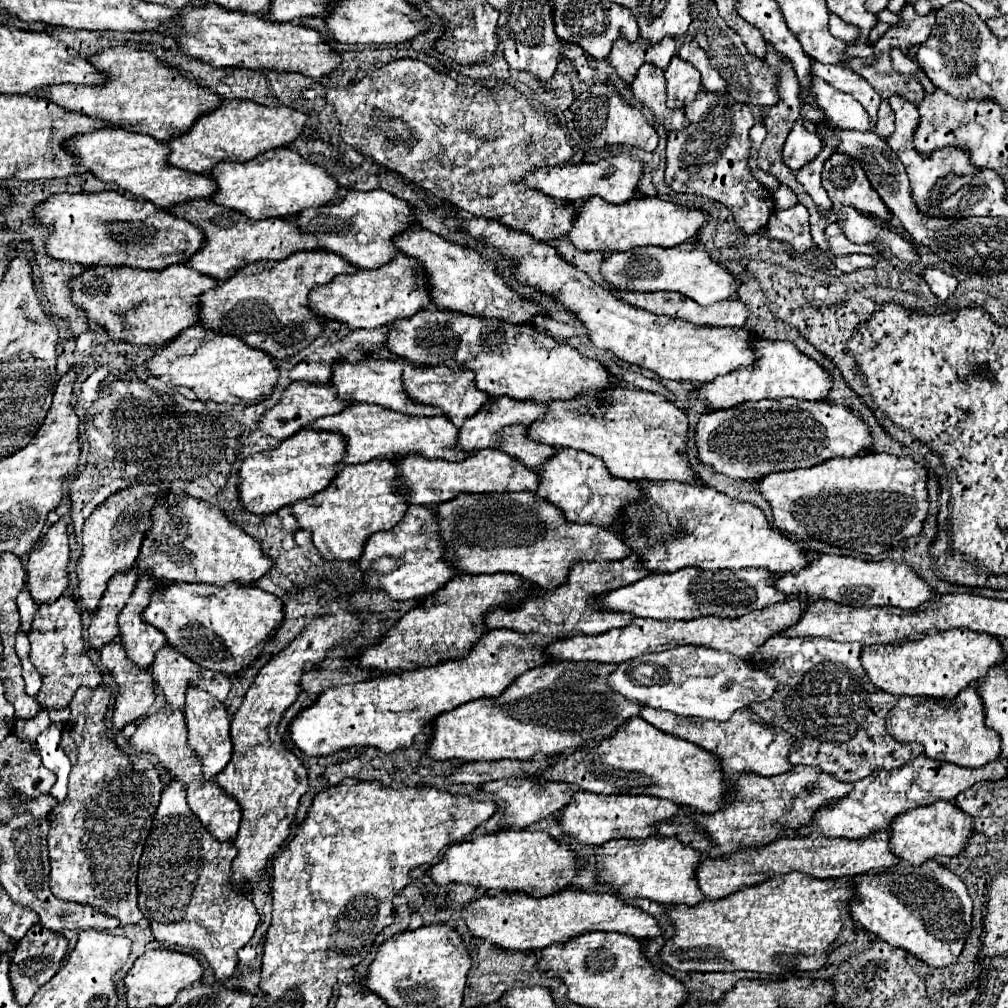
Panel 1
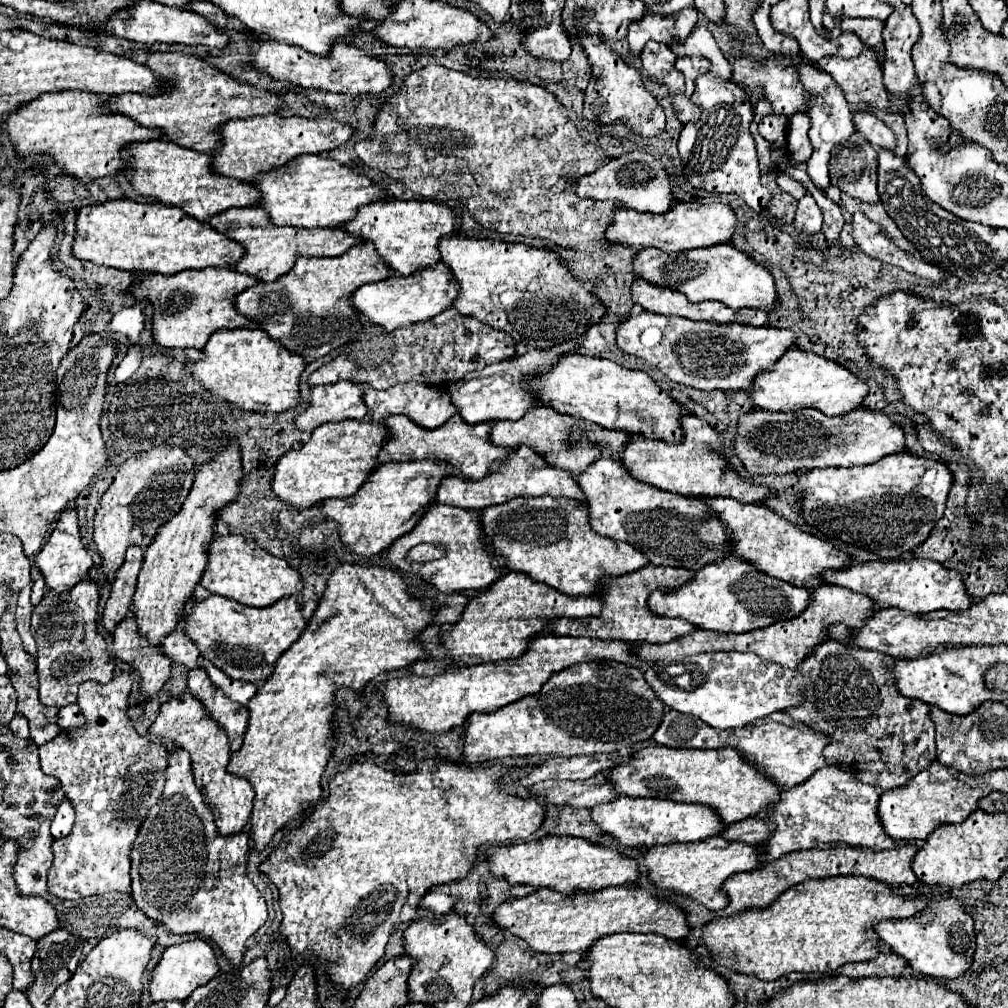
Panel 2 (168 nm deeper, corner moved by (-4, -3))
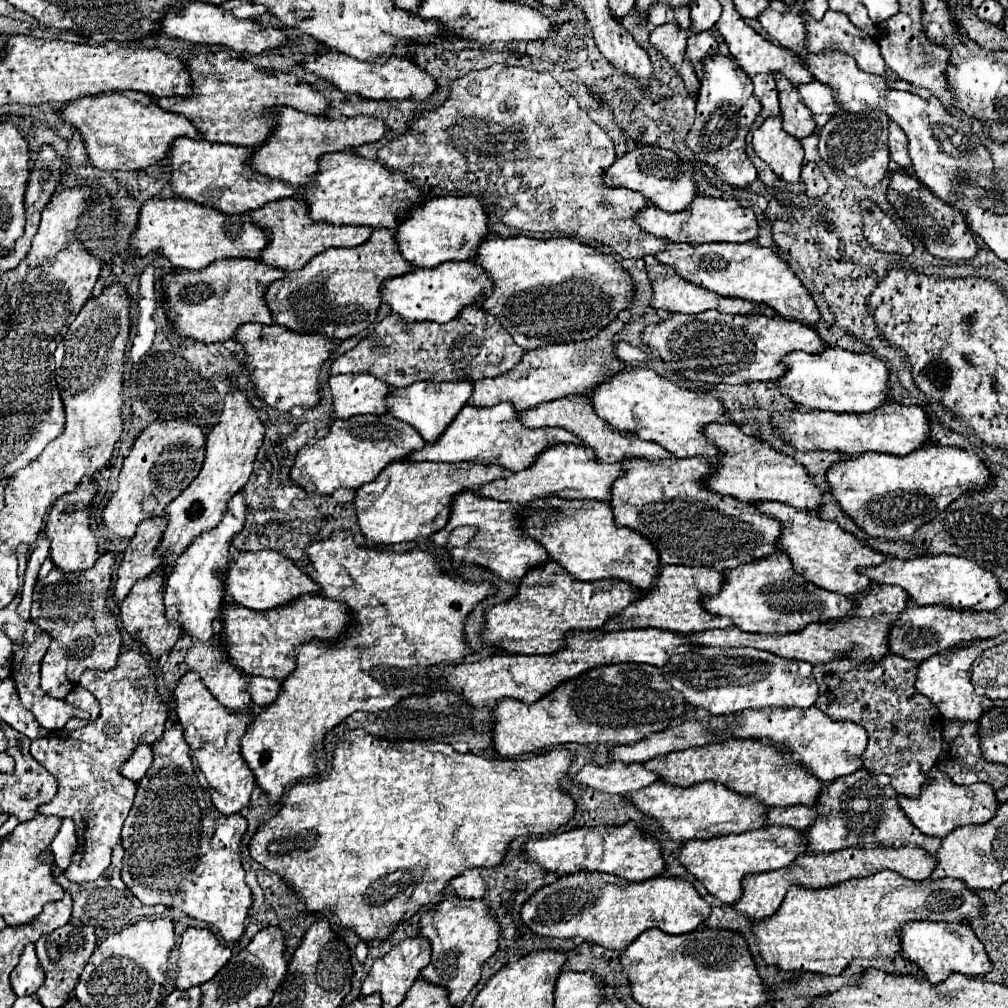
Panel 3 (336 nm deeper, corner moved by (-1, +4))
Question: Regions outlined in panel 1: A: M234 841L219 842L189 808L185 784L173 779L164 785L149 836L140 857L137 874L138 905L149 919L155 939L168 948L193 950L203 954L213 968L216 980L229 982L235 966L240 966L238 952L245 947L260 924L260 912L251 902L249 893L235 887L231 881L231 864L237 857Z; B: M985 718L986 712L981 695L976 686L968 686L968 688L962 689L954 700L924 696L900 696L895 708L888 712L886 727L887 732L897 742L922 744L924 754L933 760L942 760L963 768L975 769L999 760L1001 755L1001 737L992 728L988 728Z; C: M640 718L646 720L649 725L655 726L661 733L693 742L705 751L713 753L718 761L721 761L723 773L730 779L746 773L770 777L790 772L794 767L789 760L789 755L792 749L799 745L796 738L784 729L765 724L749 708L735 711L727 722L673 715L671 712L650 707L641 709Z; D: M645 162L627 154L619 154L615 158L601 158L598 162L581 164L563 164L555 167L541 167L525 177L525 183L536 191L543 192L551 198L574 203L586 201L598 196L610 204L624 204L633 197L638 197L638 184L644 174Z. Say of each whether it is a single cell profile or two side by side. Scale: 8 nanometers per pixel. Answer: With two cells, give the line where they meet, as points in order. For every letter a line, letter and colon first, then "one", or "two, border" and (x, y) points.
A: one
B: one
C: one
D: one

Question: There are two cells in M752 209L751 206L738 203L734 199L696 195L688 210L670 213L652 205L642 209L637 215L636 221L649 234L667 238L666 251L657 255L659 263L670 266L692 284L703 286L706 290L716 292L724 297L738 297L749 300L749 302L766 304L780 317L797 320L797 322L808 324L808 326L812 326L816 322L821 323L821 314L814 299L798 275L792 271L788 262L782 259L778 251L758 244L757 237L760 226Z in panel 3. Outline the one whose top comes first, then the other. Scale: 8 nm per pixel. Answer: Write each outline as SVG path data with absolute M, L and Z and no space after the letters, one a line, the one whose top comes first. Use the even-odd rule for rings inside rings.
M696 195L688 210L670 213L652 205L642 209L637 215L636 221L649 234L667 238L669 242L697 245L713 242L743 244L744 242L757 241L760 226L752 209L751 206L738 203L734 199Z
M668 241L666 251L660 252L657 259L659 263L673 268L685 280L716 294L766 304L780 317L797 320L808 326L822 322L814 299L788 262L782 259L778 251L766 248L758 244L758 241L743 244L713 242L700 245Z

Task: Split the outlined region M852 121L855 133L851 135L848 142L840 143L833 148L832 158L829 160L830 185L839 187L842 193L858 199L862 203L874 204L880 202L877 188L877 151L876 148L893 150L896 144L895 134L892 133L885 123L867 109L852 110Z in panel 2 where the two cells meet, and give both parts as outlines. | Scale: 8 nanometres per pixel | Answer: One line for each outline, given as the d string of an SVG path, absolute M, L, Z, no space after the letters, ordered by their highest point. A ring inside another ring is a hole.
M853 109L852 121L855 131L862 135L862 138L867 139L872 147L881 147L889 150L895 148L895 134L885 126L881 119L869 113L867 109Z
M857 132L853 133L848 142L840 143L833 148L832 158L829 160L830 185L839 187L842 193L858 199L862 203L874 204L880 202L877 188L877 151L868 143L867 139Z

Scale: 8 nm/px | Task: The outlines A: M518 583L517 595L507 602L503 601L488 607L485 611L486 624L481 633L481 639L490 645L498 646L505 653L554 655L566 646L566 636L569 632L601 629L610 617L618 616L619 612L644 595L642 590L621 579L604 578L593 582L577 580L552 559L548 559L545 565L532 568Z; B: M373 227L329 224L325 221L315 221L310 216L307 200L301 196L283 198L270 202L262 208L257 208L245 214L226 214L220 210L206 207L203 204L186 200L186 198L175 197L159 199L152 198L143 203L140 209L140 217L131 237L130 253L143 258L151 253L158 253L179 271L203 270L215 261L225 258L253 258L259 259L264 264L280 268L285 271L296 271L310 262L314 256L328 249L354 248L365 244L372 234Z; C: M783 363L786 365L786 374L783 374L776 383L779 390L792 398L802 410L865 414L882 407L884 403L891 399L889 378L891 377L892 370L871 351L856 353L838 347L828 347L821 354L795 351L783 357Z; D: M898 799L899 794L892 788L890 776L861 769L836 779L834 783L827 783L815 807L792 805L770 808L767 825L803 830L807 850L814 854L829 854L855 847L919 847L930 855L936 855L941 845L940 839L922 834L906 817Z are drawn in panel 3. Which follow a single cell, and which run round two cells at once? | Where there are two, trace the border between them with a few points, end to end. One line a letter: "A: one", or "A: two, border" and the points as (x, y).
A: one
B: two, border (249, 213), (253, 221), (269, 231), (269, 239), (261, 251), (259, 259)
C: one
D: two, border (815, 807), (817, 818), (804, 831)

